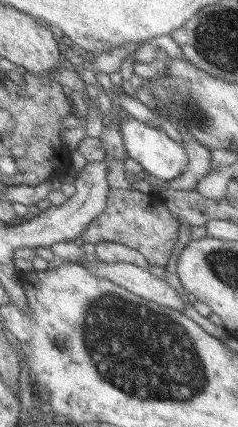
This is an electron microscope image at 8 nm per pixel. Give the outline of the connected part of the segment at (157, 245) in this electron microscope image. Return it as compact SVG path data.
M112 189L104 212L82 232L81 238L83 242L93 245L102 242L124 244L142 252L152 267L165 268L180 238L180 221L172 215L164 204L164 198L156 192L143 195L131 189Z

